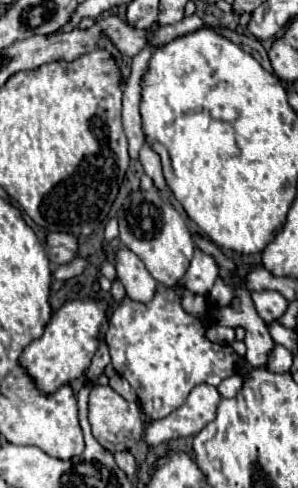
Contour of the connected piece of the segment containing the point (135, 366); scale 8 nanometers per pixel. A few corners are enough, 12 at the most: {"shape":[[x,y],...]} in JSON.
{"shape":[[181,294],[125,296],[105,334],[149,418],[239,356],[211,342]]}

